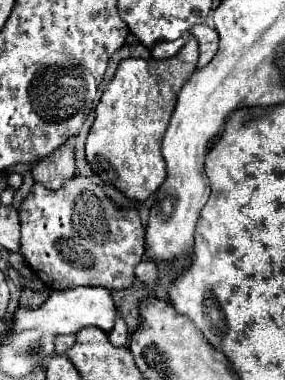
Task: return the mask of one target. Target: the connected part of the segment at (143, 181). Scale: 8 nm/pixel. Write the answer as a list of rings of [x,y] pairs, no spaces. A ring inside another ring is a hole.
[[[189,37],[185,47],[171,59],[121,61],[113,81],[105,87],[87,137],[85,159],[105,185],[119,189],[127,199],[145,201],[163,183],[165,159],[161,155],[161,141],[173,115],[177,93],[197,69],[197,59],[197,39]]]

